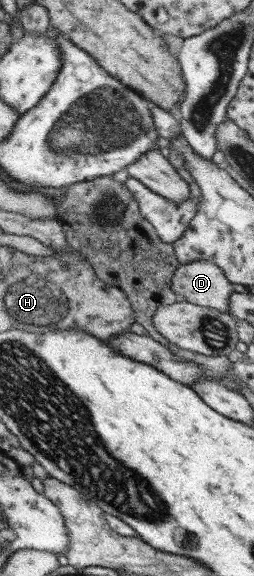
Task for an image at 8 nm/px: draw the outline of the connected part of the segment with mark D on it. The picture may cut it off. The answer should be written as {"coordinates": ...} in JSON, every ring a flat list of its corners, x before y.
{"coordinates":[[207,261,180,265,170,278,170,288,178,299,191,304,228,312,228,296,233,292,219,266]]}

